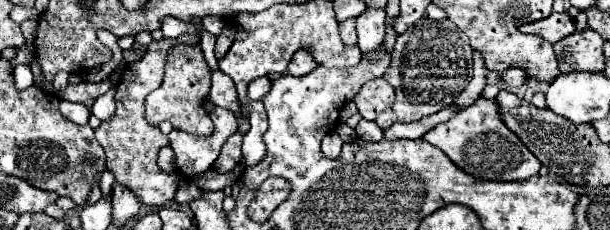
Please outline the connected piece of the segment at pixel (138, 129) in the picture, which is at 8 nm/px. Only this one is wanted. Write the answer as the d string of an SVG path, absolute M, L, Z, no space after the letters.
M183 34L178 38L163 38L159 42L153 40L149 44L147 54L139 62L127 64L127 68L117 84L117 94L115 94L117 112L109 122L103 122L95 130L95 138L103 146L105 156L107 156L107 168L115 174L115 180L121 182L123 186L131 188L141 198L141 202L147 206L167 204L169 200L175 198L175 192L179 188L175 174L167 174L157 166L157 152L159 152L159 148L169 144L169 138L165 134L161 134L161 130L157 126L153 126L145 120L145 98L151 90L161 86L161 80L165 74L163 70L165 70L167 52L179 43L199 44L200 38L192 34Z

